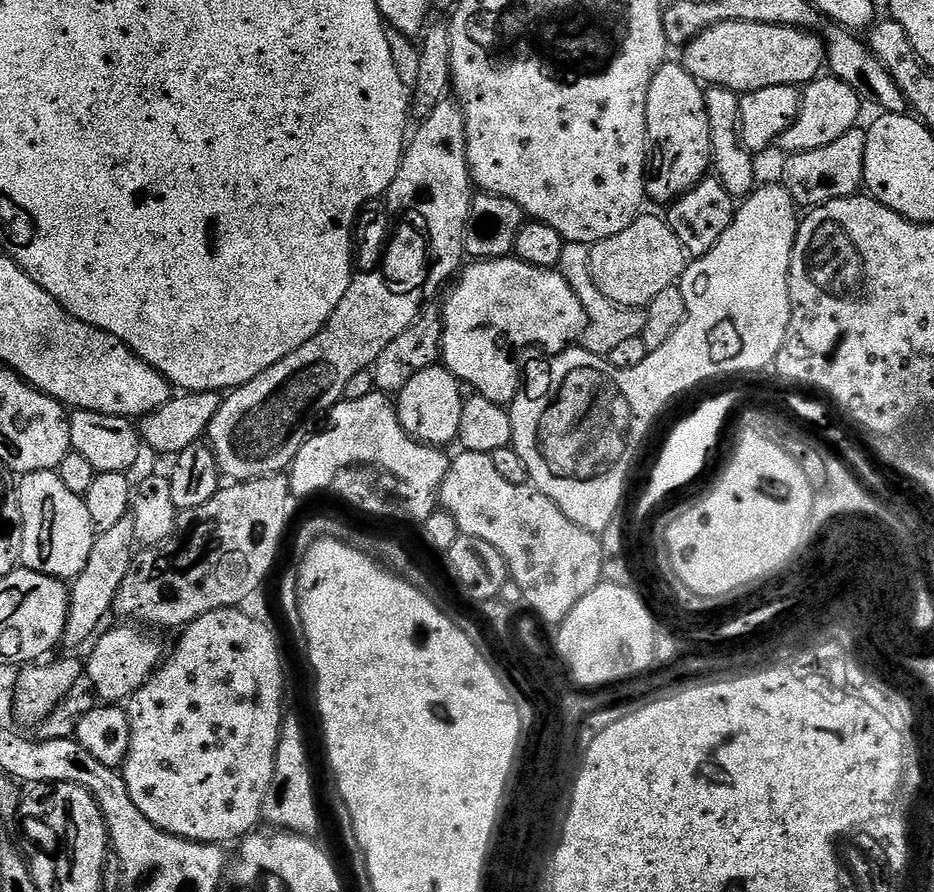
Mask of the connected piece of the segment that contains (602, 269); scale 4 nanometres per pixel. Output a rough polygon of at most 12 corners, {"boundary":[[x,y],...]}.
{"boundary":[[637,216],[590,248],[610,302],[647,309],[684,275],[667,219]]}

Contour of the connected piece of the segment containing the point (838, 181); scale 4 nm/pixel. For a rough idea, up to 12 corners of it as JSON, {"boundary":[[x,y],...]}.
{"boundary":[[867,131],[793,152],[782,183],[811,210],[857,195]]}

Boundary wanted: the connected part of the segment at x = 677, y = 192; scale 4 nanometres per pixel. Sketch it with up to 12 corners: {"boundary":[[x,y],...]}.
{"boundary":[[666,62],[646,98],[649,201],[709,175],[704,88]]}

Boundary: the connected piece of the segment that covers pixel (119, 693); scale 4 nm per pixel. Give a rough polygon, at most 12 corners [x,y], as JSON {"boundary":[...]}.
{"boundary":[[136,626],[110,629],[86,660],[104,702],[127,701],[166,656]]}

